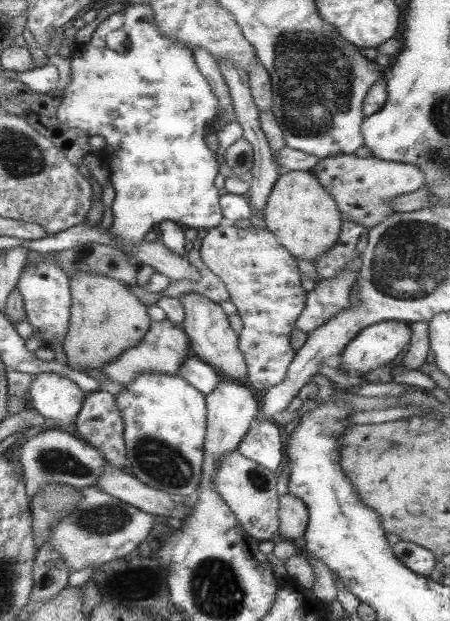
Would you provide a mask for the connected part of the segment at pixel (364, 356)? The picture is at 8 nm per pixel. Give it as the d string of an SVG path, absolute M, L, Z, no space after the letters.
M381 321L361 328L340 353L340 363L336 368L348 374L360 375L393 361L401 356L408 346L411 336L408 325L404 321Z

